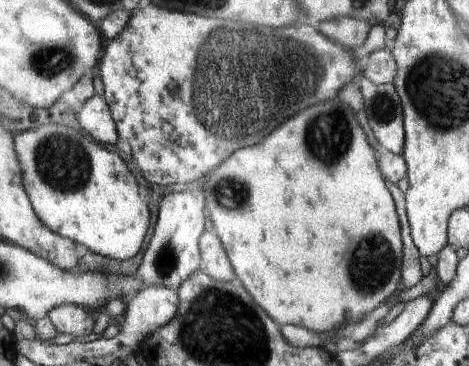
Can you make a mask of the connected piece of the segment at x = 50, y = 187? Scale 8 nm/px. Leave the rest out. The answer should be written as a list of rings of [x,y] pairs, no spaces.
[[[62,123],[44,124],[36,130],[26,130],[15,136],[15,151],[21,166],[22,182],[38,218],[52,231],[72,239],[88,251],[116,260],[126,260],[138,254],[150,228],[148,205],[140,196],[136,179],[124,160],[102,144],[92,142]]]

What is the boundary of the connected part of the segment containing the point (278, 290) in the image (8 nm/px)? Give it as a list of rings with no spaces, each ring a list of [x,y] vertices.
[[[334,98],[302,110],[300,114],[292,116],[288,122],[278,126],[272,134],[268,134],[268,138],[264,138],[262,144],[236,150],[236,154],[232,154],[228,160],[219,164],[202,182],[206,197],[205,212],[212,220],[213,228],[221,240],[236,276],[240,278],[240,282],[254,302],[276,324],[296,325],[319,335],[327,334],[360,322],[398,293],[402,278],[403,243],[396,206],[386,186],[386,179],[378,167],[378,158],[348,104],[338,102]]]

